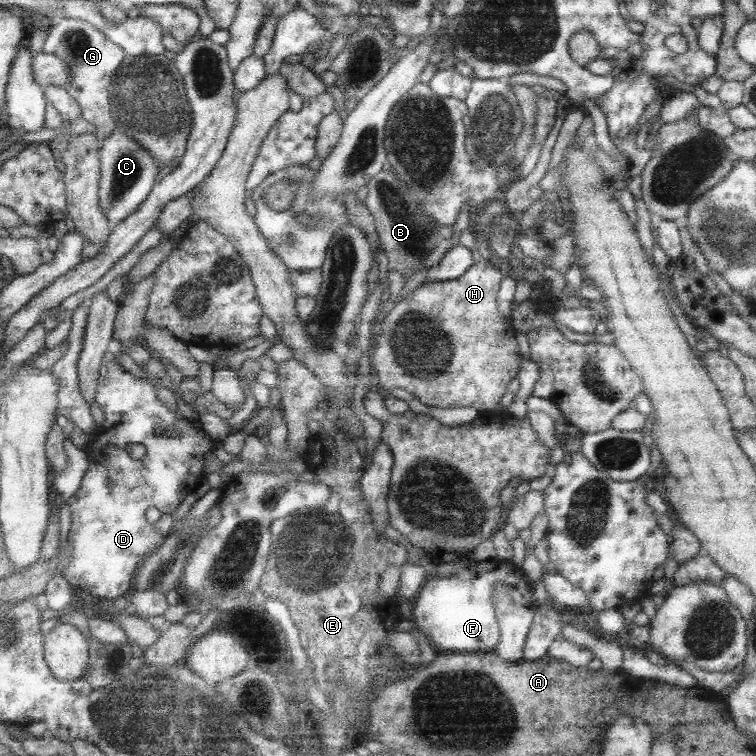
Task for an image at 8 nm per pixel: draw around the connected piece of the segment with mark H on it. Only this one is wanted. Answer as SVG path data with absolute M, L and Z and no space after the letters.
M480 258L455 280L422 283L395 303L381 319L379 334L372 340L369 358L374 386L386 391L401 388L431 407L470 406L478 412L495 408L509 380L516 377L522 359L517 352L515 330L497 312L497 291L503 277L503 270Z

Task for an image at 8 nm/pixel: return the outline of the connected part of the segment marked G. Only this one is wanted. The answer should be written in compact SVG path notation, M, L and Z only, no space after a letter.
M52 20L49 25L48 37L42 53L65 58L72 66L72 86L66 88L71 97L77 100L82 108L82 122L91 128L99 139L100 146L104 140L117 130L117 123L111 110L111 92L113 76L126 61L126 53L93 25L79 20Z

